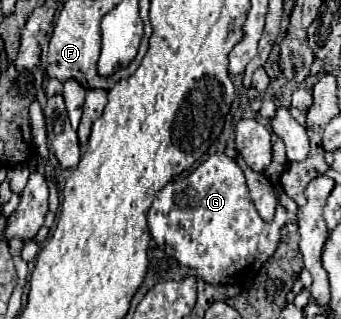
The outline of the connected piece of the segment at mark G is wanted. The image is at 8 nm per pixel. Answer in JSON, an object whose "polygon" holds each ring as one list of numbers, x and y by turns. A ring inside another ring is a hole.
{"polygon":[[214,153,190,175,170,181,164,189,156,193,154,203,148,211,148,227,154,241,158,245,164,243,164,251,168,257,176,259,182,267,194,269,196,275,210,285,228,285,242,283,250,273,258,271,262,263,266,263,272,257,280,243,280,229,288,223,288,219,280,219,280,215,284,213,286,209,278,205,274,219,270,223,262,221,248,195,242,169,236,165,234,159,226,157,224,153]]}

